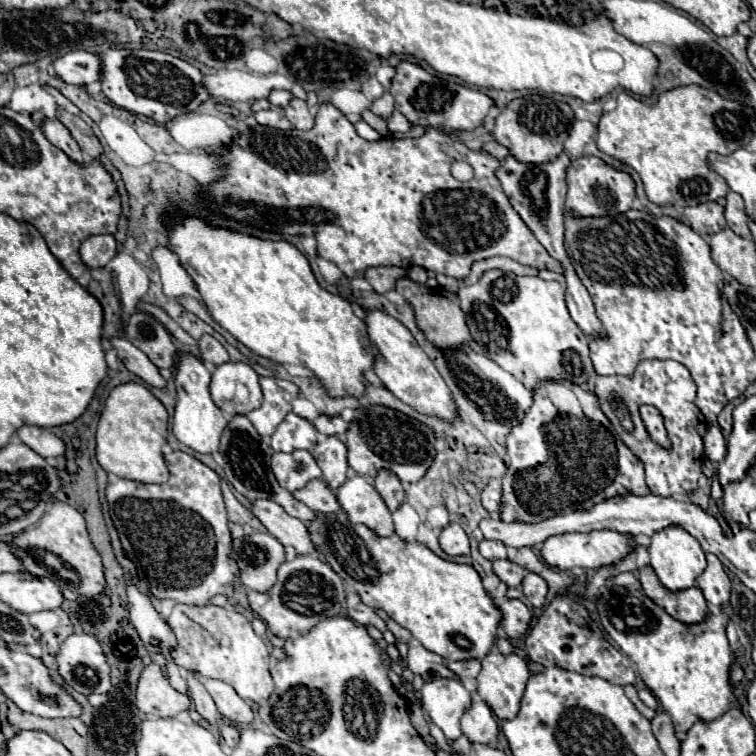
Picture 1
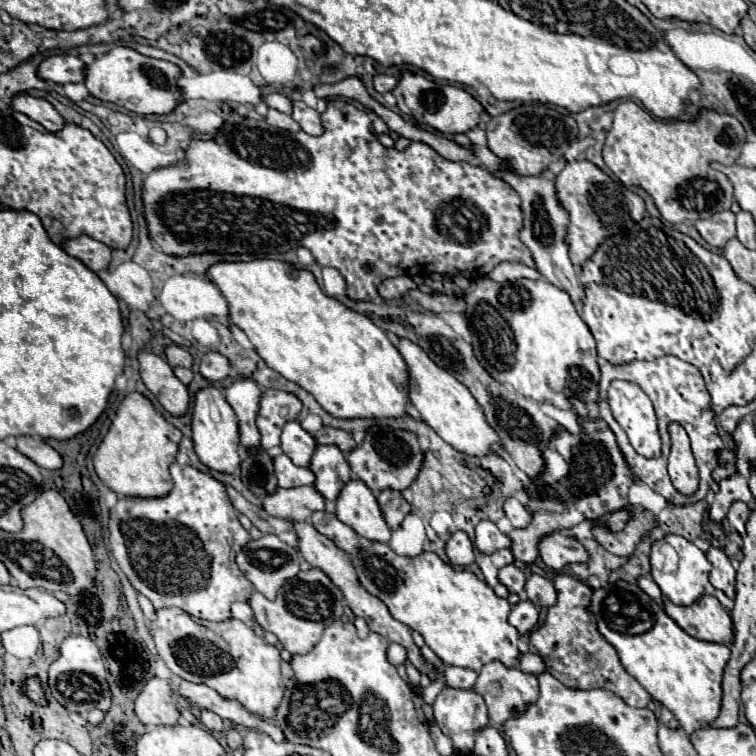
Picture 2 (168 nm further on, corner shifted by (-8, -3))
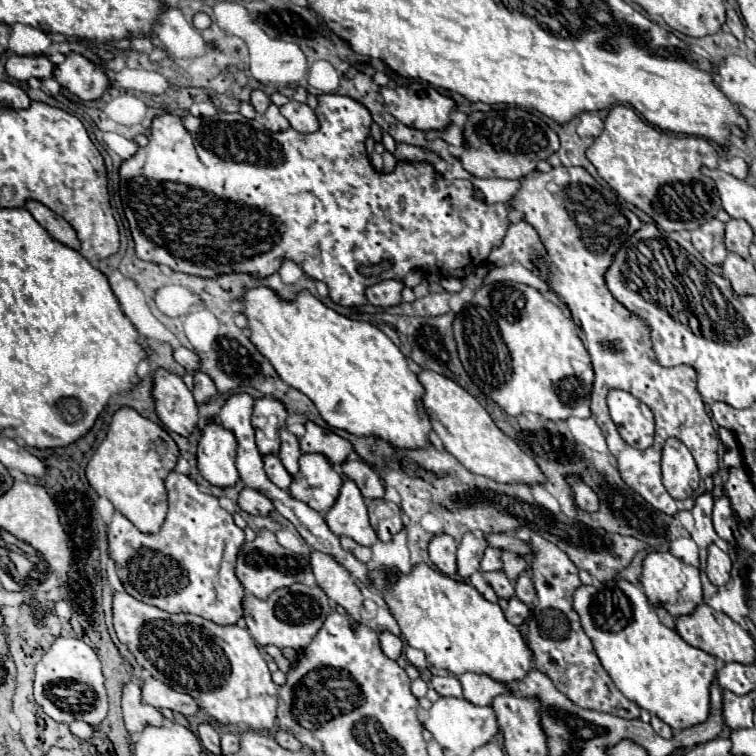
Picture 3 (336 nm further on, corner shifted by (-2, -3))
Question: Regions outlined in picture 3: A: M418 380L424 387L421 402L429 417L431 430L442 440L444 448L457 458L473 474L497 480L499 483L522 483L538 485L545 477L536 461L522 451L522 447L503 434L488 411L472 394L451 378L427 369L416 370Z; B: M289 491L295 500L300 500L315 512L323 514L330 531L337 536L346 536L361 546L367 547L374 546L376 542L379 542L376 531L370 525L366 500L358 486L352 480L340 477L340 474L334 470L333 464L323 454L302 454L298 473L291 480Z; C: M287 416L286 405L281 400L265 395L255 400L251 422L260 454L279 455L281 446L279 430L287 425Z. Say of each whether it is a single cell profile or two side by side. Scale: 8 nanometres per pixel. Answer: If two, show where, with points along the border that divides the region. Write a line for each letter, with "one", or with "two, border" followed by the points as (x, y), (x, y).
A: one
B: two, border (344, 478), (336, 499), (323, 514)
C: one

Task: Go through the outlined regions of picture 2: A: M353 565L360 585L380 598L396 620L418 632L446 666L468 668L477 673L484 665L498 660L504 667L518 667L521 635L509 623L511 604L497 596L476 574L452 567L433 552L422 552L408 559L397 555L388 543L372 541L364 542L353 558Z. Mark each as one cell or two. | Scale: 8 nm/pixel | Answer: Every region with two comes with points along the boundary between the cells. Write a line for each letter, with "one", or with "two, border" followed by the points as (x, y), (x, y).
A: one

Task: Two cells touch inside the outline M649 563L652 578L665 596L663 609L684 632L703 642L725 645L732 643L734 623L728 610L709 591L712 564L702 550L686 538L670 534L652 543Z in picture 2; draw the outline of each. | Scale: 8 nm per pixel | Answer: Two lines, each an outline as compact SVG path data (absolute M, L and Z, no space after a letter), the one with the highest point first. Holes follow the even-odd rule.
M674 534L652 543L649 563L654 582L659 586L665 599L676 606L691 606L709 591L709 575L712 564L706 554L693 542Z
M708 591L691 606L676 606L664 599L663 609L689 636L703 642L729 645L734 640L734 623L728 610L718 601Z

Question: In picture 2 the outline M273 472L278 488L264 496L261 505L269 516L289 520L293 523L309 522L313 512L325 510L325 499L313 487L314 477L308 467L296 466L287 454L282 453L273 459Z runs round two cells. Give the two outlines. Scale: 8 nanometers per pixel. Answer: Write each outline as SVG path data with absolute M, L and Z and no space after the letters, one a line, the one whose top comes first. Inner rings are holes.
M279 454L273 459L273 472L279 488L297 488L313 485L313 473L308 467L296 466L287 454Z
M313 485L276 488L262 499L261 507L269 516L293 523L309 522L313 512L324 511L325 499Z

